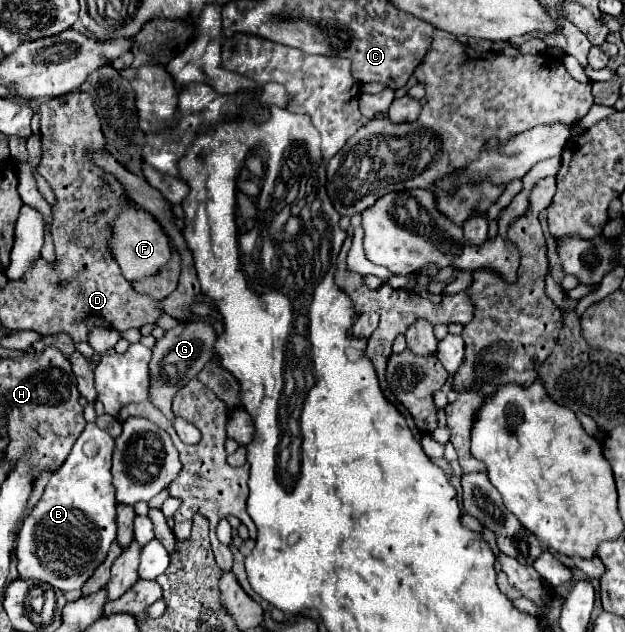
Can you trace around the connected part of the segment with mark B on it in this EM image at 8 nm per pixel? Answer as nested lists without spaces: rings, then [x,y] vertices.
[[[87,424],[63,466],[51,476],[41,500],[25,518],[17,538],[17,572],[23,580],[77,590],[103,564],[115,540],[115,488],[111,484],[111,452],[115,440],[97,424]]]

